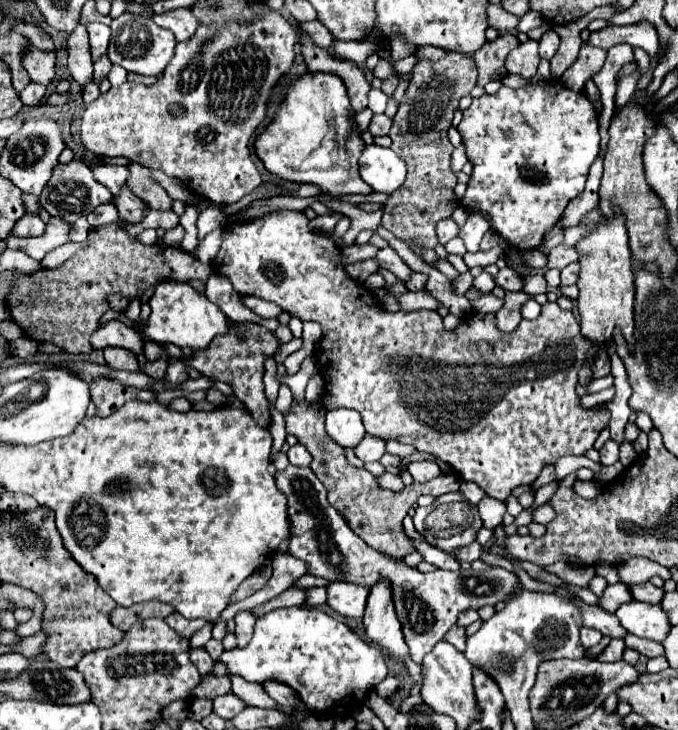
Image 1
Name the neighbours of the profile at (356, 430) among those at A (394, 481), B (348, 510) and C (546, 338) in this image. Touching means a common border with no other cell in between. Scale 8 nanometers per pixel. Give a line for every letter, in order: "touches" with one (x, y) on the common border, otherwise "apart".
A: apart
B: touches (328, 435)
C: touches (354, 410)

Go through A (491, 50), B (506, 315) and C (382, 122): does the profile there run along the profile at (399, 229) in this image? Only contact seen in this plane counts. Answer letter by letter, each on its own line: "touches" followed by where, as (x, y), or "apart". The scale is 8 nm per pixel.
A: touches (477, 69)
B: apart
C: touches (390, 127)

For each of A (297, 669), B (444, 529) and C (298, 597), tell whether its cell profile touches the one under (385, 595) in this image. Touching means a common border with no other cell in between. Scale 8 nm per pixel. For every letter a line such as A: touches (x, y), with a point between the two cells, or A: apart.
A: touches (374, 643)
B: apart
C: apart

